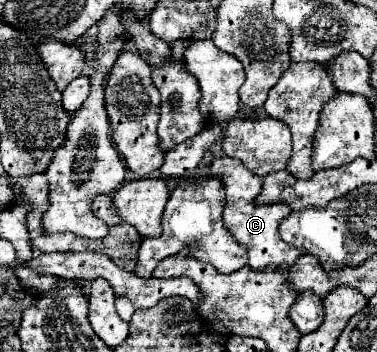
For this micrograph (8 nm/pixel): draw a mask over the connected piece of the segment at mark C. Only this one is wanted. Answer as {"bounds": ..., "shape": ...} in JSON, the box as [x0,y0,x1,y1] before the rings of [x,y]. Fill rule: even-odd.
{"bounds":[209,155,301,271],"shape":[[[227,155],[215,157],[209,165],[209,177],[217,177],[223,183],[225,189],[225,205],[223,205],[223,223],[229,229],[229,233],[235,237],[235,241],[243,243],[249,251],[249,267],[255,271],[265,271],[269,265],[275,265],[277,269],[289,271],[293,267],[295,259],[301,255],[295,247],[289,247],[281,237],[279,237],[279,221],[285,219],[291,209],[285,203],[274,203],[270,205],[255,205],[253,199],[261,191],[261,177],[253,175],[239,163],[239,159],[231,159]]]}

